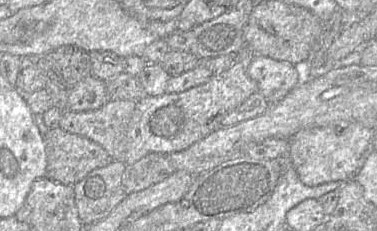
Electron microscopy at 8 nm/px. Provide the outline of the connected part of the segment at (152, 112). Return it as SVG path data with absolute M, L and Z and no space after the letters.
M246 44L237 53L236 62L204 84L180 93L145 95L136 102L128 126L124 163L131 165L150 153L170 154L182 151L221 127L221 121L251 94L258 92L256 81L247 74L247 67L256 53Z

